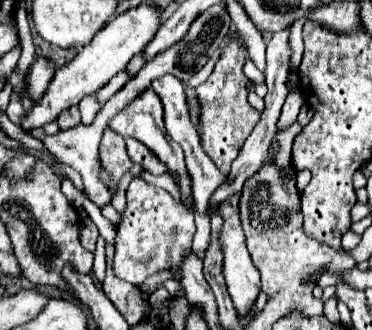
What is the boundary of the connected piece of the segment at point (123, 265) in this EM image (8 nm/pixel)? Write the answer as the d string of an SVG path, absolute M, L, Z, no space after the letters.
M134 178L126 192L126 210L116 234L114 276L140 286L150 274L160 270L178 268L190 254L192 238L196 232L194 214L178 204L166 190L146 184L142 178Z

